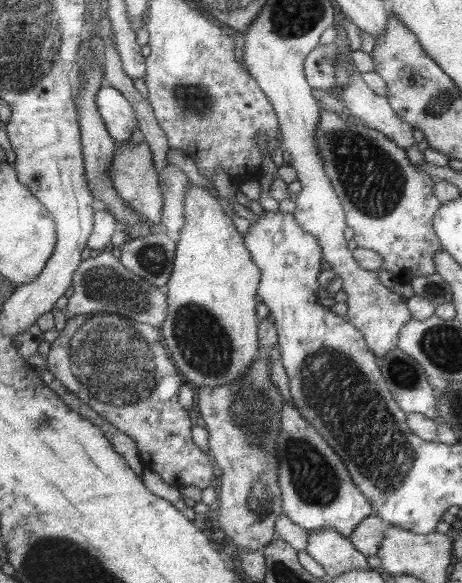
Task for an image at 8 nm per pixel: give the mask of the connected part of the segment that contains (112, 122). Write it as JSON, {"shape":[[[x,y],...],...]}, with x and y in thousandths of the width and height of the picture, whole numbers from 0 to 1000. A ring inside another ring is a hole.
{"shape":[[[225,144],[206,160],[206,177],[249,250],[275,242],[299,216],[297,199],[273,166],[247,149]]]}

